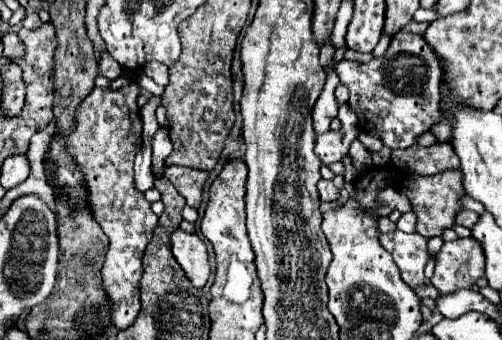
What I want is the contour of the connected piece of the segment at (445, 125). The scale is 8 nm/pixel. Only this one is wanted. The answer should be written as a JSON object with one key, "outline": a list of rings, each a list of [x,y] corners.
{"outline":[[[443,116],[443,120],[441,120],[441,122],[437,122],[437,126],[433,126],[433,130],[431,130],[431,132],[437,136],[437,140],[439,140],[439,142],[449,142],[451,126],[449,126],[449,122],[445,120],[445,116]]]}

